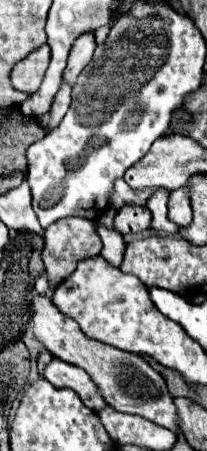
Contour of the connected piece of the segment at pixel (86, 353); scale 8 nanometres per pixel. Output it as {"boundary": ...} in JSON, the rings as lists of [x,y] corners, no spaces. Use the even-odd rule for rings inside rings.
{"boundary":[[[33,293],[33,301],[31,301],[31,315],[33,315],[33,333],[35,339],[57,359],[65,361],[65,363],[73,363],[77,367],[83,367],[89,377],[93,379],[93,383],[97,385],[101,397],[117,411],[121,413],[133,413],[133,415],[141,415],[153,423],[159,423],[167,429],[175,429],[177,435],[181,435],[181,431],[177,429],[177,411],[173,405],[173,399],[167,391],[167,385],[163,381],[163,377],[139,355],[121,351],[117,347],[105,345],[101,341],[89,339],[81,333],[79,325],[65,317],[47,295],[39,295]]]}

